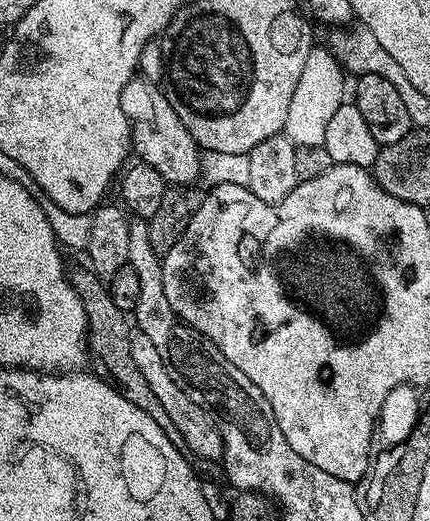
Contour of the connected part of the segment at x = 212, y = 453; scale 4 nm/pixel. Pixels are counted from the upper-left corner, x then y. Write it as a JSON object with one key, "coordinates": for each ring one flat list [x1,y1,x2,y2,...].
{"coordinates":[[135,332,131,336,130,342,132,343,132,359,135,360,136,367,140,367,144,379,148,379,148,387,152,387,156,399,160,399,164,411,172,418,173,425,184,437,191,454,195,458,221,462,222,436,218,430,218,422,212,416,210,410,205,405,193,401,187,395,186,390,177,385,176,379,172,379,172,375,168,375,168,367,164,363,164,359,160,359,160,351,156,351,156,347,152,344,152,339,148,339,148,335]]}

